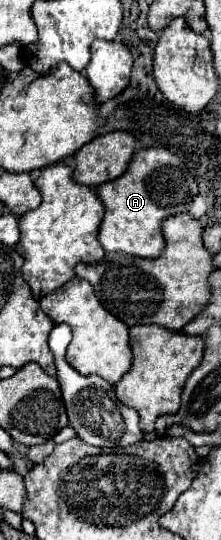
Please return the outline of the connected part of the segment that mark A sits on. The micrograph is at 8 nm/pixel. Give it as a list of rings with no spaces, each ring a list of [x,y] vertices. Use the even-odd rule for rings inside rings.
[[[145,148],[133,154],[133,162],[121,178],[97,186],[97,194],[105,204],[105,216],[99,228],[99,242],[105,252],[157,258],[165,250],[165,238],[161,232],[163,220],[189,212],[189,206],[197,196],[197,184],[173,152],[165,148]]]

